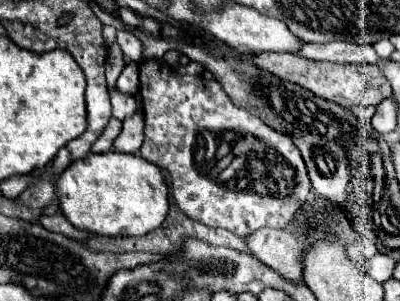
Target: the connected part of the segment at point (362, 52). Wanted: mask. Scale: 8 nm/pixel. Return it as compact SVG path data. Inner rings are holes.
M329 42L329 44L301 44L295 54L309 60L329 60L345 64L377 64L381 58L369 44L349 44L349 42Z

